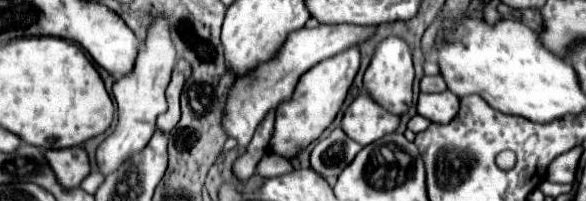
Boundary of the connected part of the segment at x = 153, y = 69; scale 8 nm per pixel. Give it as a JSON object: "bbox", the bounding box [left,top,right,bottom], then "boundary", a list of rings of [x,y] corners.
{"bbox":[97,16,177,176],"boundary":[[[155,16],[149,24],[147,36],[143,46],[137,52],[133,70],[125,76],[119,76],[113,84],[113,98],[117,102],[117,118],[119,124],[111,136],[107,136],[101,146],[97,148],[97,164],[99,170],[107,176],[109,172],[117,170],[133,152],[145,148],[155,132],[155,120],[167,108],[165,88],[171,80],[171,72],[177,62],[177,52],[171,42],[169,34],[169,20],[165,16]]]}

